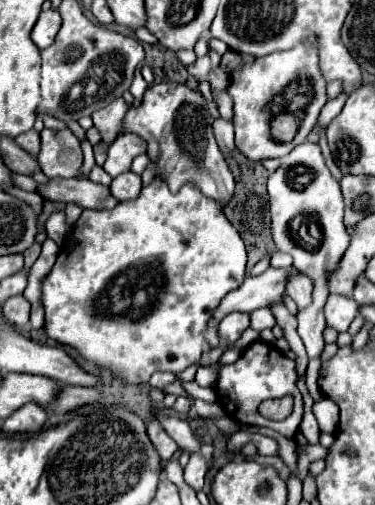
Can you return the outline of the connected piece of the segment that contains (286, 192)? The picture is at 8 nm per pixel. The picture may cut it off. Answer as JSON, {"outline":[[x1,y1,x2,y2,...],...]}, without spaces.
{"outline":[[303,142,281,158,281,166,269,176,267,190,271,204,273,242,279,252,291,254,293,266,313,282,313,302,297,312,297,332,305,344,307,356,317,358,325,346,323,330,327,324,323,306,329,296,327,280,337,270,351,242,351,236,347,234,347,228,343,224,343,196,339,190,339,182,325,166,321,148,317,144]]}

